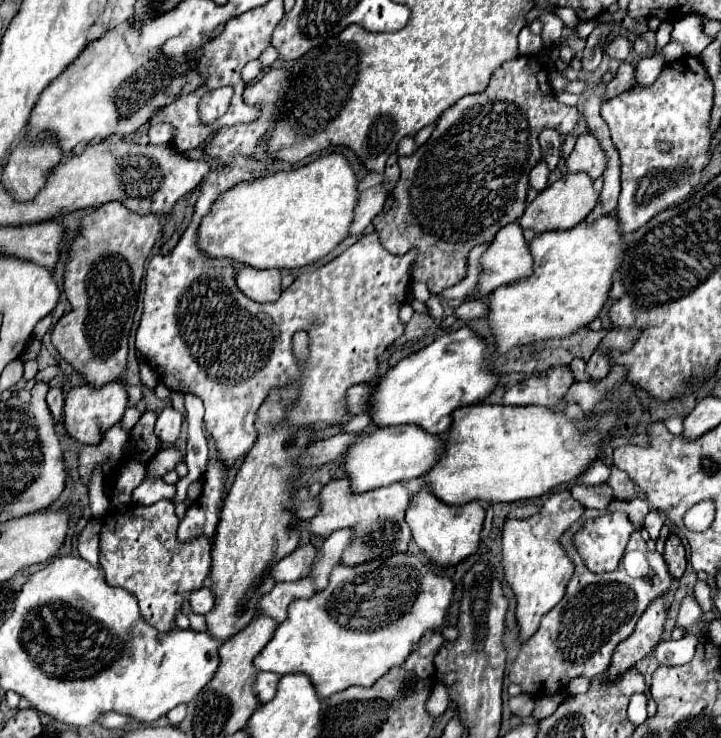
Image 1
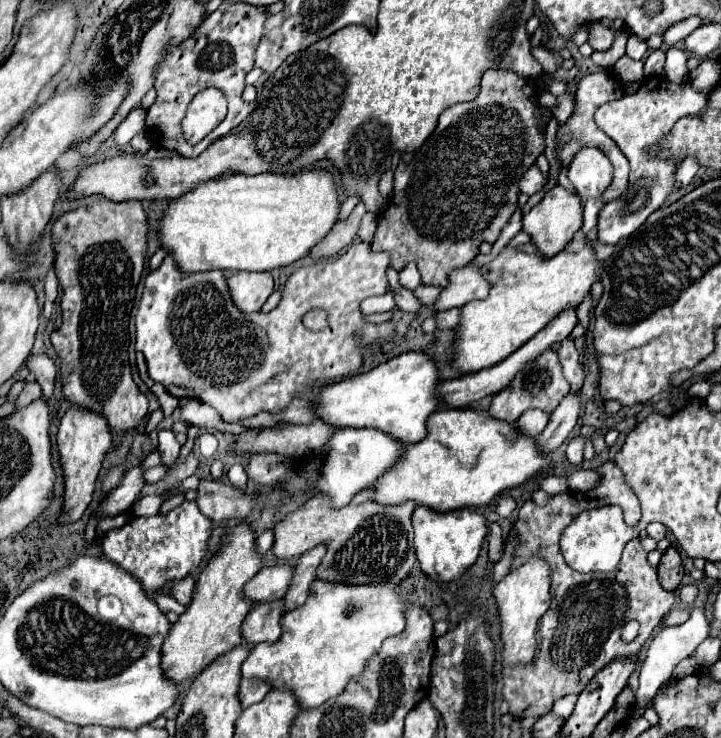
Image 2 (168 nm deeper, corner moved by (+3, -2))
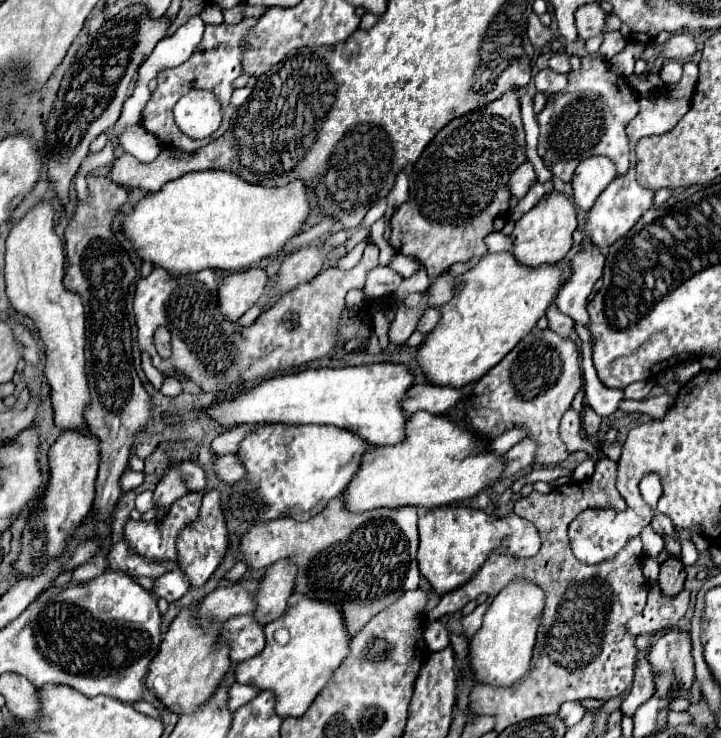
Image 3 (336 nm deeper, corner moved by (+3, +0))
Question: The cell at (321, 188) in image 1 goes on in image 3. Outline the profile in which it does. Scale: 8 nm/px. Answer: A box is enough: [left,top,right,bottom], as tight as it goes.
[122,171,308,275]

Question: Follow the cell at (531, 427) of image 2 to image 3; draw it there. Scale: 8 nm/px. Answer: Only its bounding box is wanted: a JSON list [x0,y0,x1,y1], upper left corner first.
[488,427,524,455]

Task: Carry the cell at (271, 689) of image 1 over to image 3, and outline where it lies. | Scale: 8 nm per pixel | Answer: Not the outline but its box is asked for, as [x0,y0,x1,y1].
[228,683,258,711]

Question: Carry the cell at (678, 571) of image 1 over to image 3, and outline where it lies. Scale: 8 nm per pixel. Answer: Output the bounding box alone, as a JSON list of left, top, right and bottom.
[658,557,686,597]

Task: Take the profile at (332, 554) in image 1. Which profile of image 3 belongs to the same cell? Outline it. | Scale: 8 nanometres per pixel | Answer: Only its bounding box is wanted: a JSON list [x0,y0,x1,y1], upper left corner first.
[252,561,296,625]

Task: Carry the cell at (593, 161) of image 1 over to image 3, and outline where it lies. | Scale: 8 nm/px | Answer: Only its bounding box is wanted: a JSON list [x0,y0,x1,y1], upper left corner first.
[572,157,616,211]

